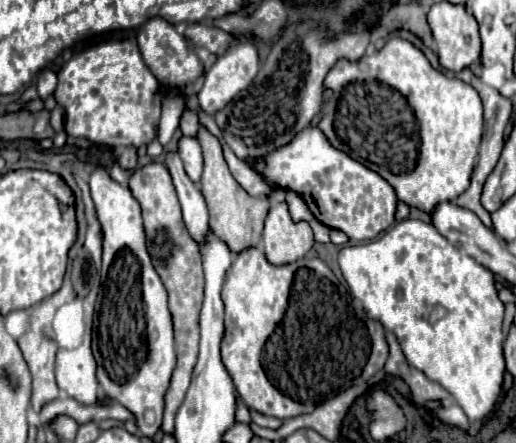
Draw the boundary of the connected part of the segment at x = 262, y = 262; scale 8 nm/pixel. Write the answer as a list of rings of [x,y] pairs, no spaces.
[[[248,248],[242,250],[234,264],[230,274],[226,276],[222,300],[226,306],[224,316],[224,340],[222,340],[222,362],[228,370],[228,374],[234,380],[236,392],[246,402],[250,410],[256,410],[266,416],[274,418],[294,418],[302,414],[310,414],[314,406],[304,406],[304,402],[292,402],[292,398],[284,398],[264,374],[262,368],[262,352],[264,342],[268,340],[268,334],[276,328],[276,322],[280,322],[290,294],[292,274],[298,270],[296,262],[274,266],[264,258],[264,252],[260,248]]]

